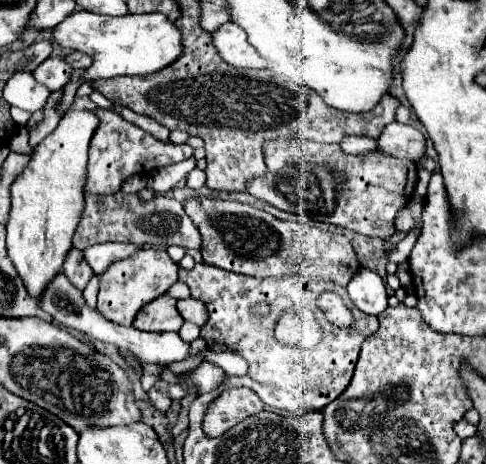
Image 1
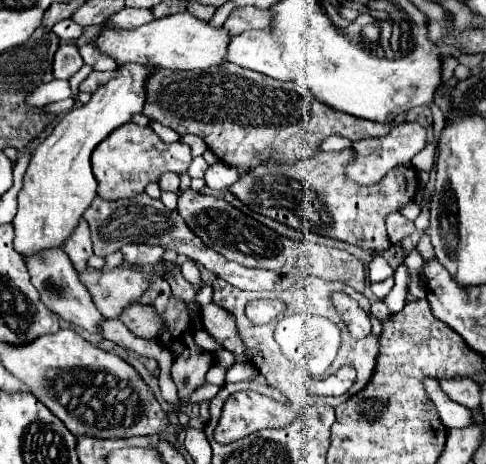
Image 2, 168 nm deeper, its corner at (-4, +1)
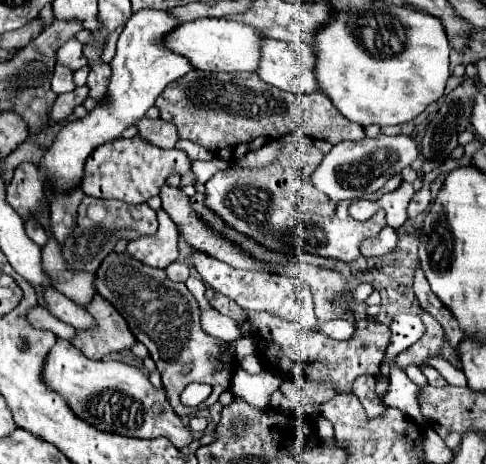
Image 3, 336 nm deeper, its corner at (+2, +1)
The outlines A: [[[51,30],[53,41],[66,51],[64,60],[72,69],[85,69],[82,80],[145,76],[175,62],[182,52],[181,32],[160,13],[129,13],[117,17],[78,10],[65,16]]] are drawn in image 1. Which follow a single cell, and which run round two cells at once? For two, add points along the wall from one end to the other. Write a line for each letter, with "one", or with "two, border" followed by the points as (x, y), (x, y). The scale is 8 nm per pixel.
A: two, border (66, 52), (76, 50), (85, 53), (91, 59), (91, 64), (85, 69)

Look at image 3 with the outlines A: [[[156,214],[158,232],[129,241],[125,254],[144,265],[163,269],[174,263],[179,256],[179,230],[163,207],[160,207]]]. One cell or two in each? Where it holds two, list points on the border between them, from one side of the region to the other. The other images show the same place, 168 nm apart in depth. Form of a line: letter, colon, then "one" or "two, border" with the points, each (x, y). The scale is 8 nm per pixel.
A: one

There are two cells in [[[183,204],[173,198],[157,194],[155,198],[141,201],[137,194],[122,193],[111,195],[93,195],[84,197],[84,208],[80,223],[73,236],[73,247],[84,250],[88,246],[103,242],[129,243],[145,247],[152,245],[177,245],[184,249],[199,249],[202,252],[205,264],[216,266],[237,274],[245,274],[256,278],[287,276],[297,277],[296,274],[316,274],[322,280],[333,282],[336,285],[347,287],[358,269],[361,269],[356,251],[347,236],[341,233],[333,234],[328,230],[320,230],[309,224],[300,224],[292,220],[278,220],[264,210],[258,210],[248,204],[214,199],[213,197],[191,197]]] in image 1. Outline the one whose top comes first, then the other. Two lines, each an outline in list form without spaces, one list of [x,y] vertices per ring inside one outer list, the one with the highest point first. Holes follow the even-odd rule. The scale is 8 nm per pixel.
[[[121,191],[111,195],[88,193],[84,197],[80,223],[74,231],[73,247],[82,251],[88,246],[103,242],[129,243],[139,247],[158,244],[201,249],[200,232],[187,216],[182,203],[162,194],[157,194],[148,201],[141,201],[137,194],[123,194]]]
[[[198,196],[185,203],[184,211],[200,232],[205,264],[256,278],[297,277],[296,274],[310,272],[343,287],[361,269],[354,247],[341,233],[333,234],[292,220],[284,222],[264,210],[236,201]]]

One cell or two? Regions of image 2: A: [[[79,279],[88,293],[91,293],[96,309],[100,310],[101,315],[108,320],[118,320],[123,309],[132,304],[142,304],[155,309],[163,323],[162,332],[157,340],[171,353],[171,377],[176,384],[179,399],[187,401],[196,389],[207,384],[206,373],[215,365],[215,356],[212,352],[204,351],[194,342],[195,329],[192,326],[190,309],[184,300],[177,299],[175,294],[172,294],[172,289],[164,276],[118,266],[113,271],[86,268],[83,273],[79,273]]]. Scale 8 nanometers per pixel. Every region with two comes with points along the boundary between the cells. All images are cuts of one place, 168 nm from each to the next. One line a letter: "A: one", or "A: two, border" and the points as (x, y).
A: two, border (156, 275), (148, 283), (147, 289), (135, 303)

